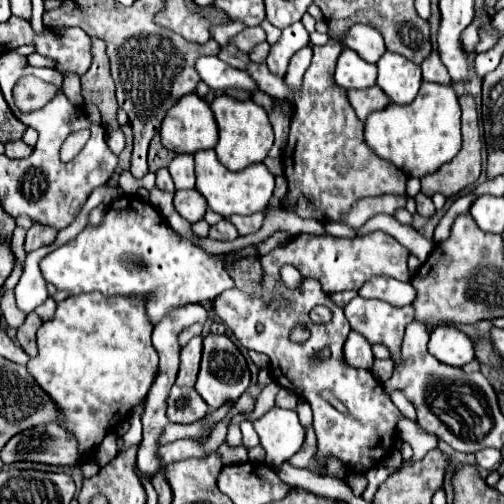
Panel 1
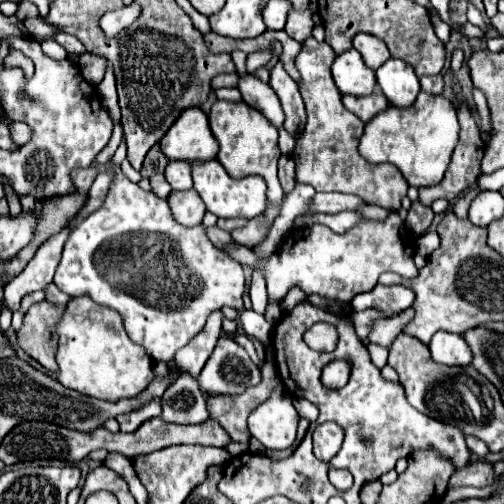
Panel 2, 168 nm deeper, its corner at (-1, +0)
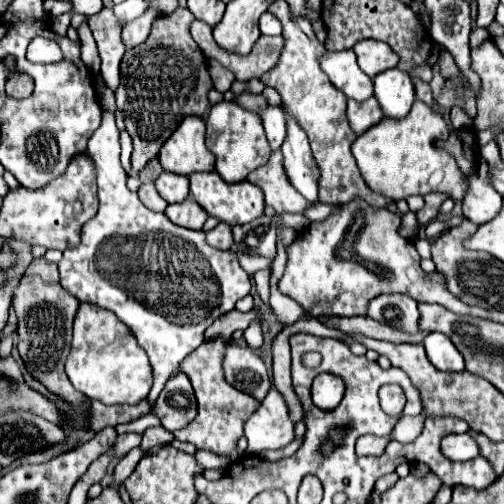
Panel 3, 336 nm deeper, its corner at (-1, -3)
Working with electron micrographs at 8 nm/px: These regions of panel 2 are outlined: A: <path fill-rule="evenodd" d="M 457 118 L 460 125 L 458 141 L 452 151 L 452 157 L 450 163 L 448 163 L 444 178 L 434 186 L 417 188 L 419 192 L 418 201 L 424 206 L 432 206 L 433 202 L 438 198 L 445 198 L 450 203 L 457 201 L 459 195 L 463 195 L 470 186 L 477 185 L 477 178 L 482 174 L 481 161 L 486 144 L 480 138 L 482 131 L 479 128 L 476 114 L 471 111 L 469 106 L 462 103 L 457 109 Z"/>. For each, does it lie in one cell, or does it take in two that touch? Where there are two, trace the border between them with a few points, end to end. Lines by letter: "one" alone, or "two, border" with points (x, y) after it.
A: one

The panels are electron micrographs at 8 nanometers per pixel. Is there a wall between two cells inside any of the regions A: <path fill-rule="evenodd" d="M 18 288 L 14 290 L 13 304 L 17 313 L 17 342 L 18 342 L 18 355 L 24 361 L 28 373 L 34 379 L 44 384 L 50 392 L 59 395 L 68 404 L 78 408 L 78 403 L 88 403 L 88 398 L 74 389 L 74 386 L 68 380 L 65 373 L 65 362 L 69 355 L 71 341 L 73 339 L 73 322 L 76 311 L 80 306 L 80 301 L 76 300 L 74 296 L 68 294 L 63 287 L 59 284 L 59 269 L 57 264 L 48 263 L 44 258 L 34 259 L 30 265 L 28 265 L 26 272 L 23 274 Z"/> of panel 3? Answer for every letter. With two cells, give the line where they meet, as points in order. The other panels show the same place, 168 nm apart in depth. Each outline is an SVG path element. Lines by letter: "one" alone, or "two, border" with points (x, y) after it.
A: two, border (22, 276), (35, 275), (44, 282), (58, 283)

